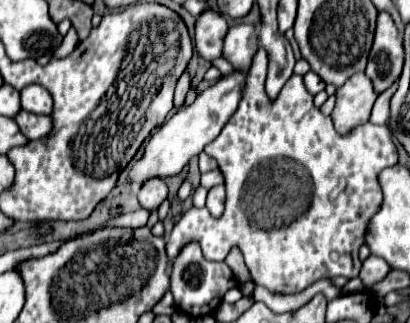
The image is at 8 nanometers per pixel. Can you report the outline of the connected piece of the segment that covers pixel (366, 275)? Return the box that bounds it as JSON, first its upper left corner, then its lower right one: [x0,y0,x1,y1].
[359,255,391,287]

